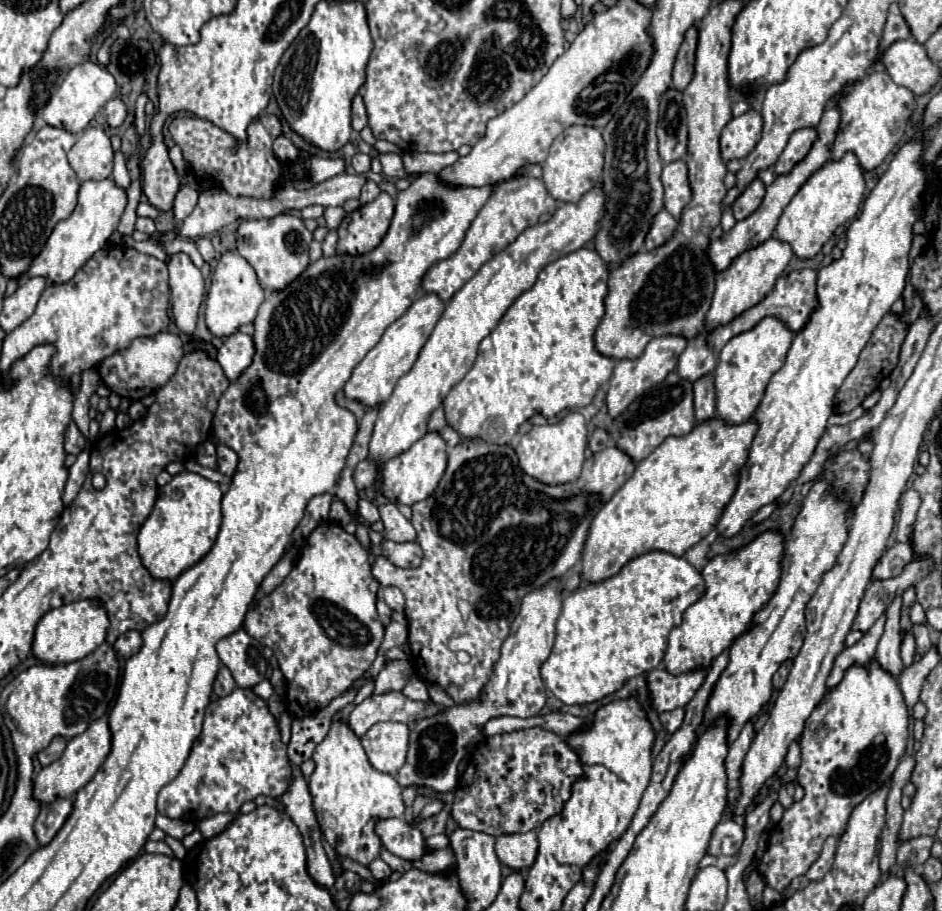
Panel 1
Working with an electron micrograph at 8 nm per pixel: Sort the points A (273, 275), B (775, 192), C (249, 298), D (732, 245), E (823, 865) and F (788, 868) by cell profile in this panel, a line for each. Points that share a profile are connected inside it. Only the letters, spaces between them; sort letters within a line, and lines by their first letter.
A
B D
C
E
F

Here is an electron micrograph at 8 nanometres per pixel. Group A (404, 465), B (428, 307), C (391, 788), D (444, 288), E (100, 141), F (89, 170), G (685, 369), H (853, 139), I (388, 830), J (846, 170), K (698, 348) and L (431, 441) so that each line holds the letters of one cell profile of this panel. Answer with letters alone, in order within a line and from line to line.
A L
B
C
D
E F
G K
H
I
J

